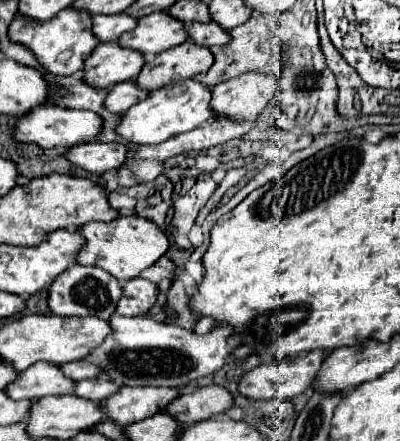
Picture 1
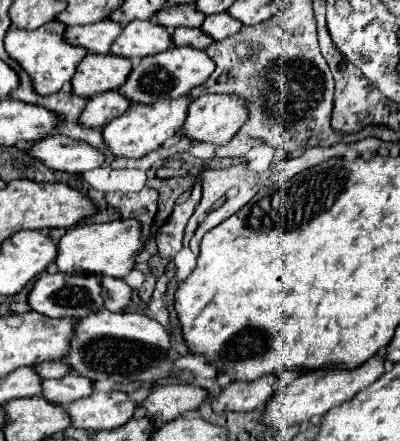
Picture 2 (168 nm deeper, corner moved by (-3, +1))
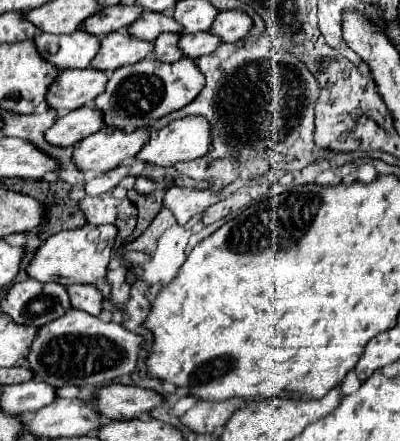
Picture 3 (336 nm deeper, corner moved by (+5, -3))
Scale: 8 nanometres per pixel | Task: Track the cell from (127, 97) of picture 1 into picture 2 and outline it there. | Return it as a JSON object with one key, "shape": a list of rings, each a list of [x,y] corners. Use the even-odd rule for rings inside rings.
{"shape":[[[118,91],[100,93],[86,103],[84,113],[80,113],[80,125],[90,129],[102,129],[104,125],[108,125],[108,121],[120,117],[128,107],[130,101]]]}

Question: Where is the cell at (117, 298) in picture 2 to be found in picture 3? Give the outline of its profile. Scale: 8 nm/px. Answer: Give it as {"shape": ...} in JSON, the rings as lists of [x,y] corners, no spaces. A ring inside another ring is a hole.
{"shape":[[[70,285],[66,287],[68,289],[68,295],[70,295],[70,301],[72,301],[72,307],[78,307],[78,309],[84,309],[86,313],[92,313],[92,315],[100,315],[102,313],[102,293],[98,287],[94,285]]]}

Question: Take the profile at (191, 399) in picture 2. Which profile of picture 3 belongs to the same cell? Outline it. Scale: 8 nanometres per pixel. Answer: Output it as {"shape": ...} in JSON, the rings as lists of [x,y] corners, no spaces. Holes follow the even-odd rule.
{"shape":[[[108,385],[98,391],[100,413],[108,419],[136,419],[140,413],[150,413],[164,403],[164,397],[152,389]]]}

